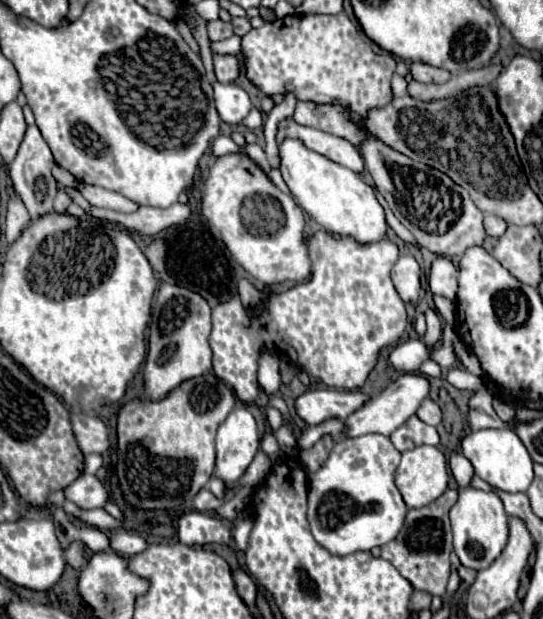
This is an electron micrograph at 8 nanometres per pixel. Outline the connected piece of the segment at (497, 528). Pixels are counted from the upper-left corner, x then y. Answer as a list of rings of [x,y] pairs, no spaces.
[[[476,488],[460,490],[458,502],[450,510],[454,552],[466,568],[482,570],[488,568],[502,552],[508,540],[508,516],[504,512],[502,500],[494,492],[482,492]]]

